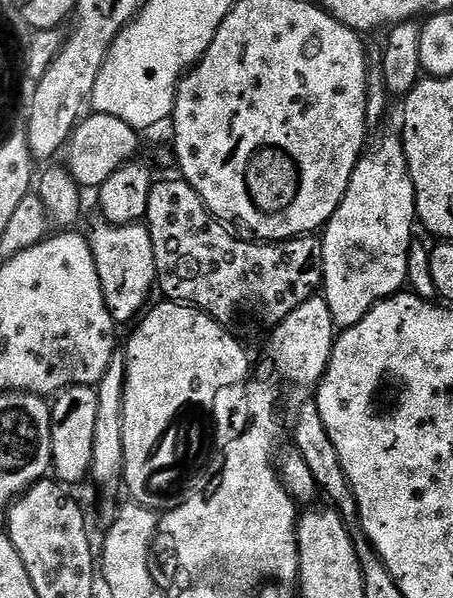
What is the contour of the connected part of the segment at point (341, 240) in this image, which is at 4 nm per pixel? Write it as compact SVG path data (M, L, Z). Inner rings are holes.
M401 136L386 137L374 150L363 152L352 171L348 191L320 233L322 243L322 283L324 296L335 326L354 325L375 303L393 297L407 284L410 242L415 236L414 184L408 171Z

